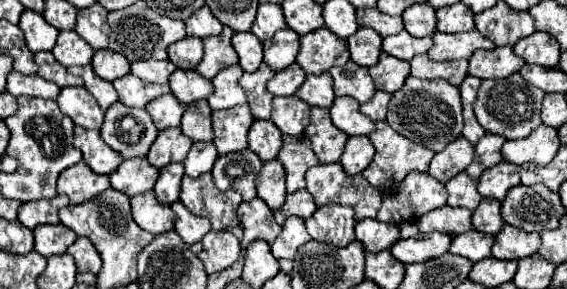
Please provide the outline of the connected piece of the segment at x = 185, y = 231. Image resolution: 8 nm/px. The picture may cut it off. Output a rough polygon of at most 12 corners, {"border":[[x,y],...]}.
{"border":[[181,201],[171,205],[175,231],[187,245],[211,231],[205,217],[189,213]]}

